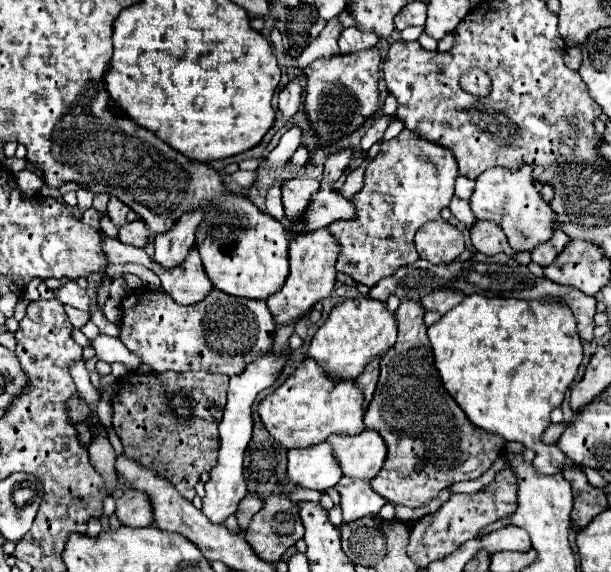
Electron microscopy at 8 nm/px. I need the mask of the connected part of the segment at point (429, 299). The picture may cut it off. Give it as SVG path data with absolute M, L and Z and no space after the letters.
M443 290L443 292L433 292L433 294L425 296L425 298L421 300L421 306L423 306L425 310L435 310L435 312L439 312L439 314L445 314L445 312L449 312L453 306L457 306L461 300L463 300L461 294L455 294L455 292L451 292L451 290Z

